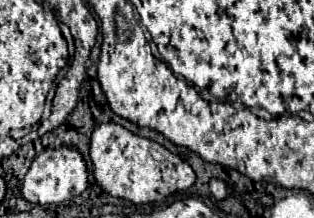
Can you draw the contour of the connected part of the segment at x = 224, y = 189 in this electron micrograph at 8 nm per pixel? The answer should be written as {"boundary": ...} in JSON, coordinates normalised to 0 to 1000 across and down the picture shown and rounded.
{"boundary":[[[669,826],[669,881],[688,917],[713,917],[726,899],[726,853],[707,826]]]}

